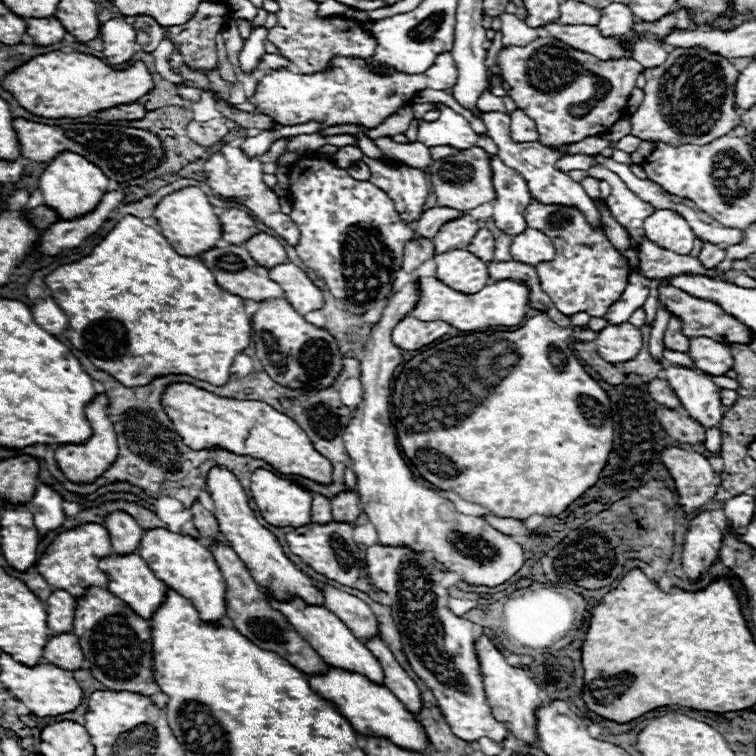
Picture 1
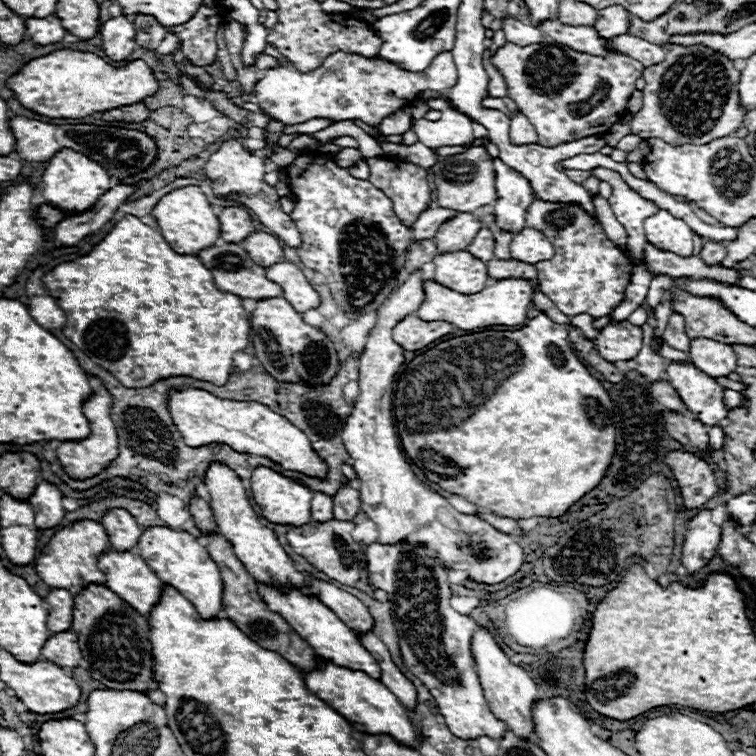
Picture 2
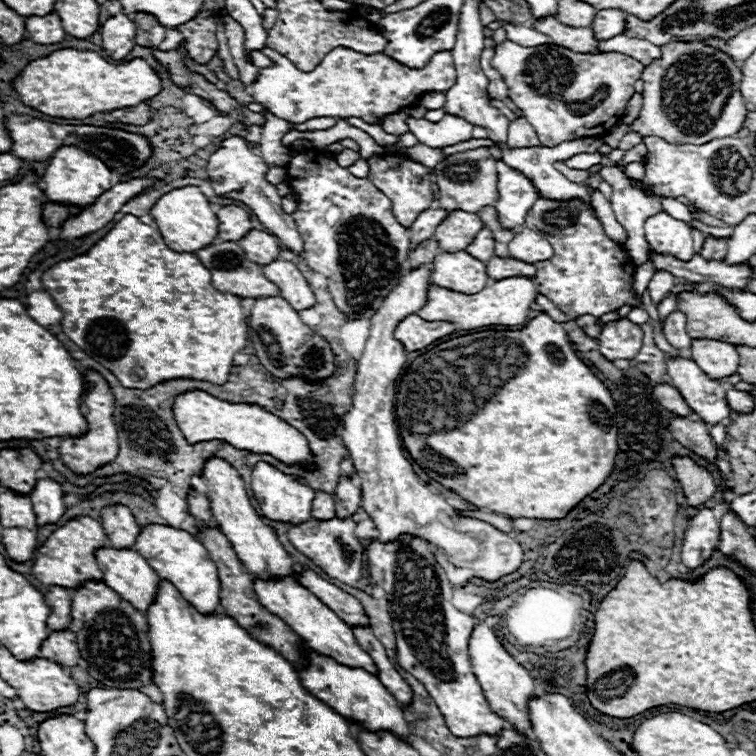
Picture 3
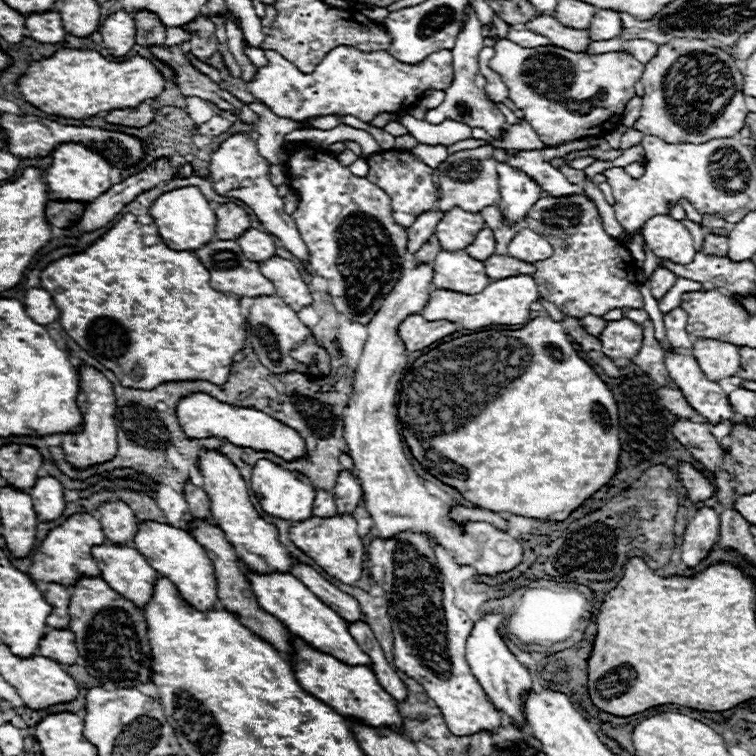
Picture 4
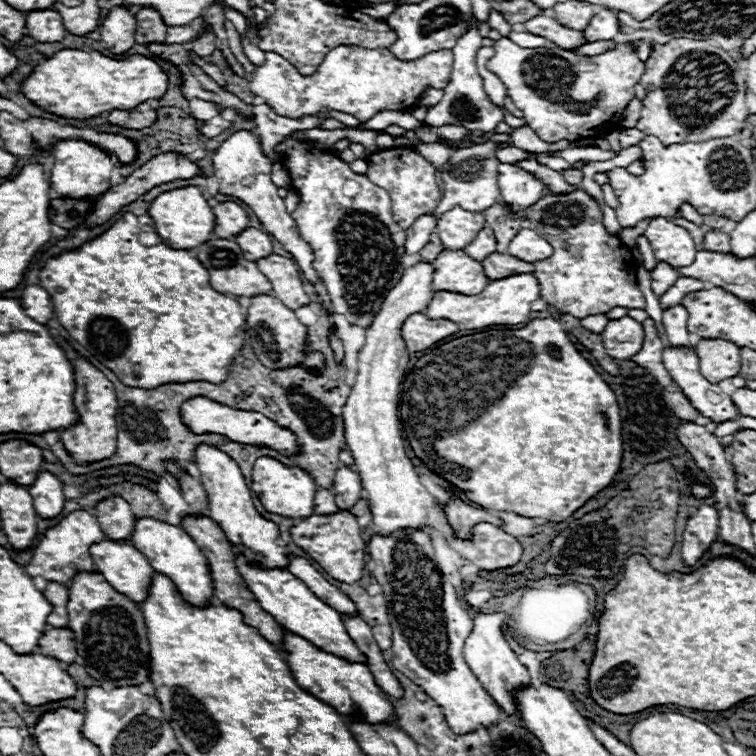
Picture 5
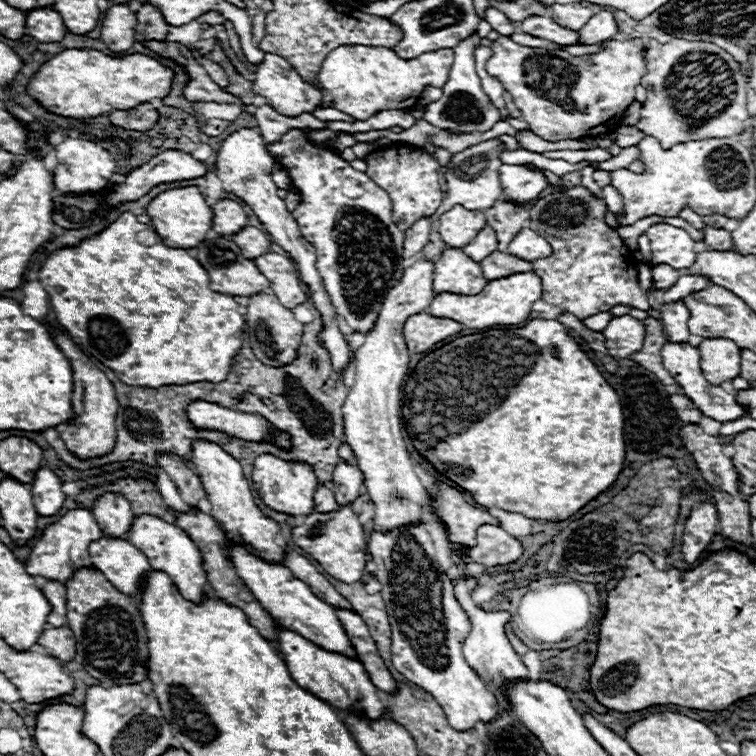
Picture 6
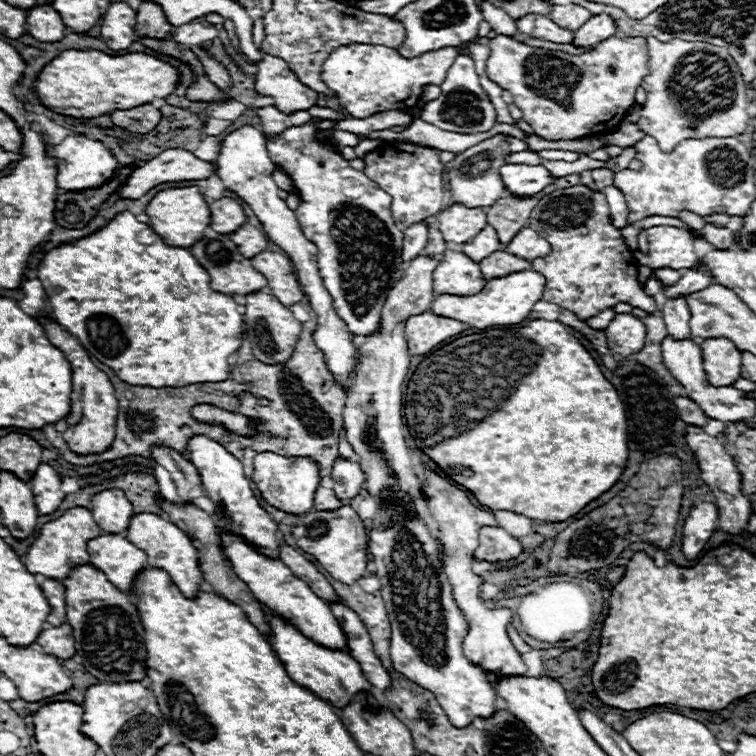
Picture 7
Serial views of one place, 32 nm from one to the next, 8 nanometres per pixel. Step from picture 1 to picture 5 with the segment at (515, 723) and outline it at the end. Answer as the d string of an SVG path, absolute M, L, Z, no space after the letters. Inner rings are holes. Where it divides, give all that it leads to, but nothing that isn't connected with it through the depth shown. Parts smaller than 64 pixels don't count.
M478 612L472 622L472 632L464 642L464 658L470 664L470 668L474 668L474 674L478 676L478 680L482 680L482 684L486 684L486 690L490 692L490 696L494 696L496 704L506 712L506 714L514 714L516 712L516 704L514 704L514 690L520 688L520 684L530 684L530 676L526 666L518 660L516 652L510 648L508 640L504 638L502 626L508 620L508 614L482 614Z

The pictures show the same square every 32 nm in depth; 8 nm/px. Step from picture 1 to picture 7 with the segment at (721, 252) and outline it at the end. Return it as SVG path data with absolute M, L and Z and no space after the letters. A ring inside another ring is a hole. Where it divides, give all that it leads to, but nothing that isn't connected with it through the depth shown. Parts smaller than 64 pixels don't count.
M706 224L702 228L702 236L706 242L710 242L718 250L728 250L734 246L734 232L728 230L726 226L716 226L716 224Z

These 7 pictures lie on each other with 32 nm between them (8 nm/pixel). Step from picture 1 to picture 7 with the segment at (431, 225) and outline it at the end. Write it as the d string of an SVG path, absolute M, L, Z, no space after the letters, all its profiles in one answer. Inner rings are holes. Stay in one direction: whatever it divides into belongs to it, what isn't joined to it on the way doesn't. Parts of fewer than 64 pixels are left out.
M414 224L404 232L404 246L402 246L402 260L410 262L414 256L418 256L424 246L428 244L428 226Z

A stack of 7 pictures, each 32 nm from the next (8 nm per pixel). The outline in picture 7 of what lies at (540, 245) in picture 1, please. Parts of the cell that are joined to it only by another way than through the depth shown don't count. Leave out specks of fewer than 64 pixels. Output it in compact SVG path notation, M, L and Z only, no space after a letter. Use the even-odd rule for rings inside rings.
M522 228L508 244L508 252L514 252L516 256L526 256L526 260L542 258L550 254L550 244L540 238L532 228Z

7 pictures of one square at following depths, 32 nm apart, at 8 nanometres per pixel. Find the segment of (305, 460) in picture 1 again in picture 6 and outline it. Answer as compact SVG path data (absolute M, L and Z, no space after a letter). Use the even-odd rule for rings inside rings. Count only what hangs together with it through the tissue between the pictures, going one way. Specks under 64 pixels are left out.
M194 402L188 408L188 416L190 420L194 420L194 424L198 424L198 428L218 428L230 436L238 436L242 440L276 440L280 446L288 446L288 436L286 434L274 434L270 426L266 424L266 420L262 420L260 416L252 416L252 414L242 414L242 412L234 412L228 408L222 408L218 404L210 404L210 402Z

